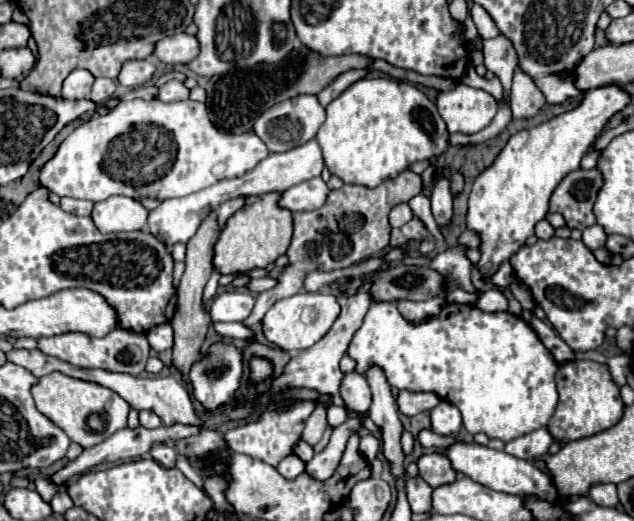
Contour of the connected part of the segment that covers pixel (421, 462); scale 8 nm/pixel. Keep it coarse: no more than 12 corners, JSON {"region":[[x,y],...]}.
{"region":[[441,453],[417,459],[421,477],[439,487],[455,481],[449,459]]}

